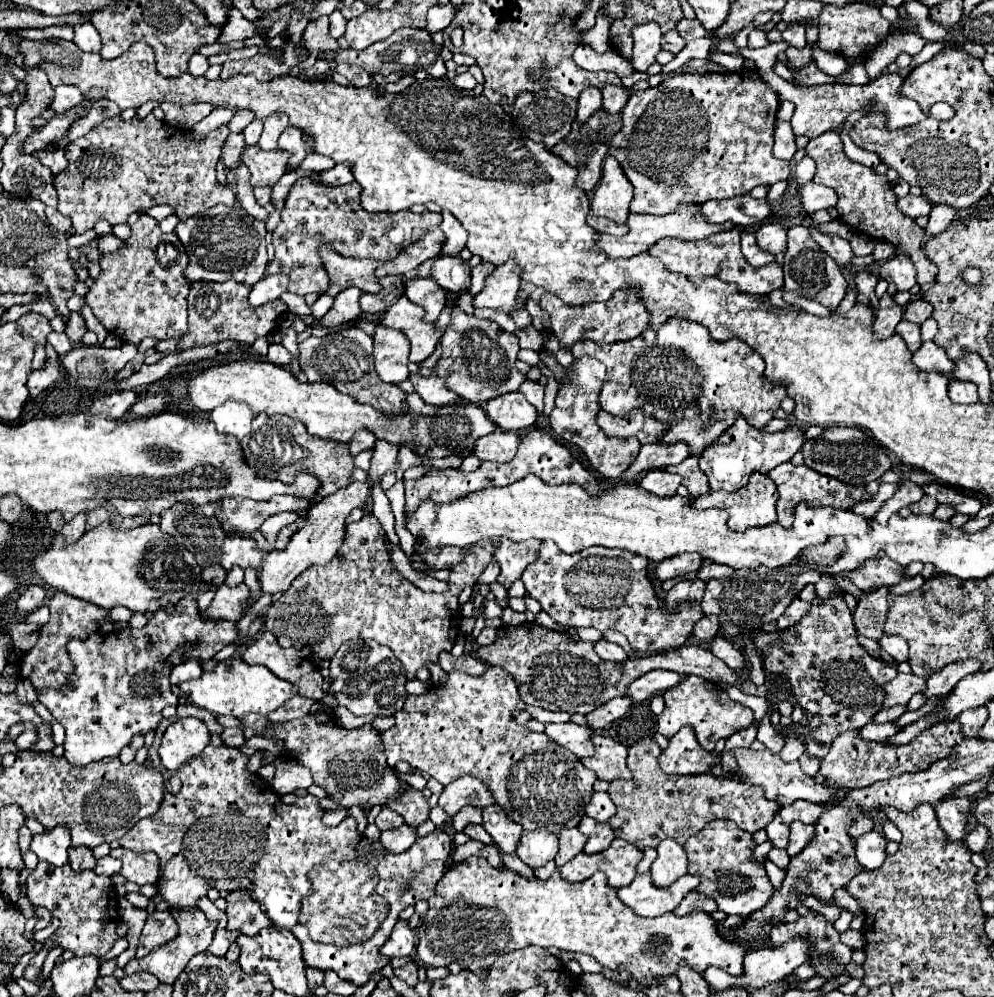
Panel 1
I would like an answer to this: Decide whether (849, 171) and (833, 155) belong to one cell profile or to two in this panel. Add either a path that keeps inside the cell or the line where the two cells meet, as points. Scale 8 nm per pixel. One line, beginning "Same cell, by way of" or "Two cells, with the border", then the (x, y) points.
Same cell, by way of (837, 167)

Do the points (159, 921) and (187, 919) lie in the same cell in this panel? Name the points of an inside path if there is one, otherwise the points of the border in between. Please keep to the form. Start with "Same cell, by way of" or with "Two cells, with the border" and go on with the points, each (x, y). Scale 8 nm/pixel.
Two cells, with the border (136, 957), (143, 958), (154, 948), (168, 944), (173, 938), (177, 937), (178, 924), (169, 911)

